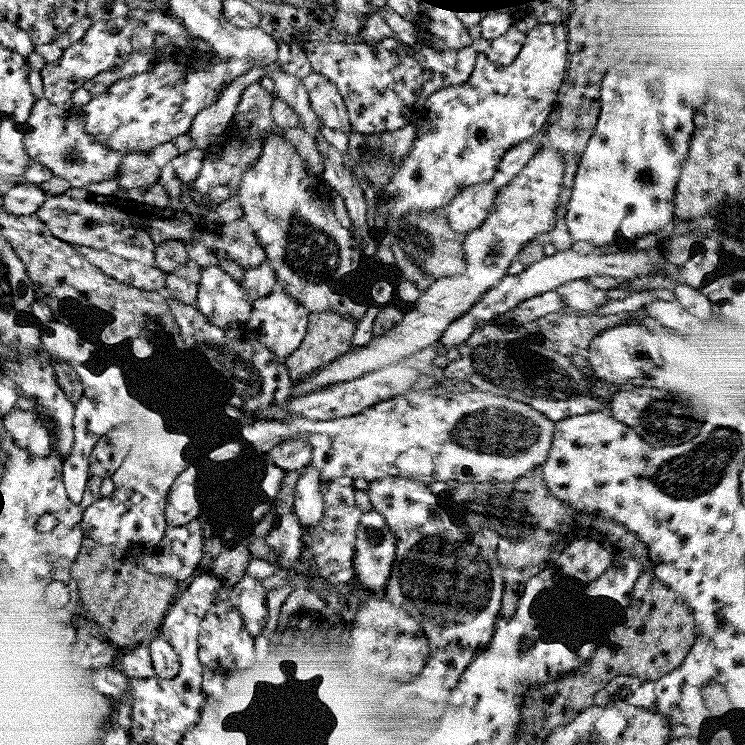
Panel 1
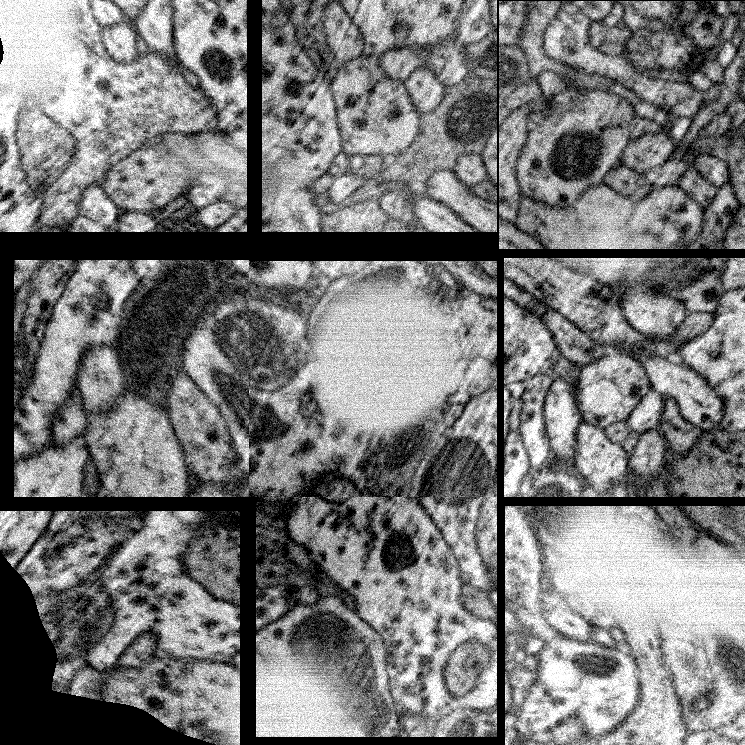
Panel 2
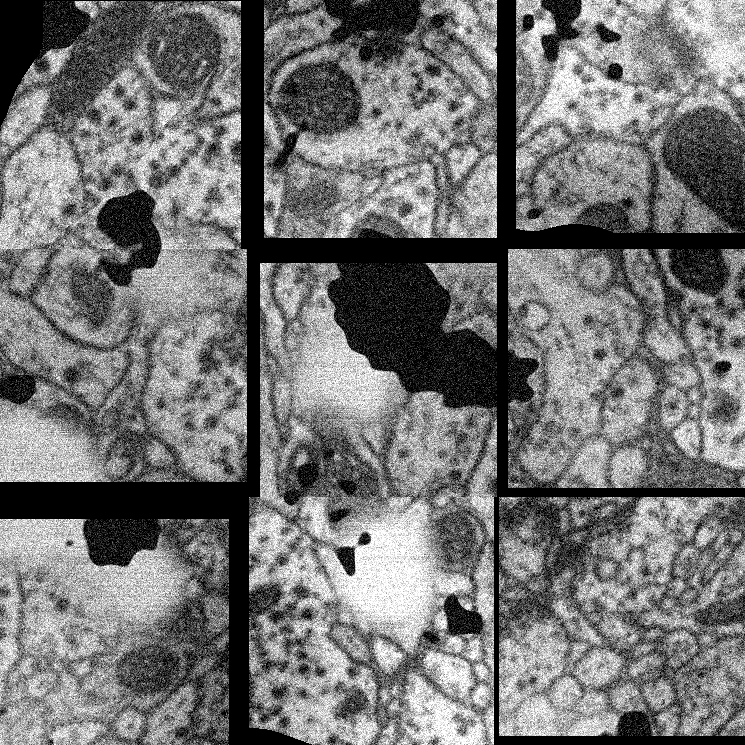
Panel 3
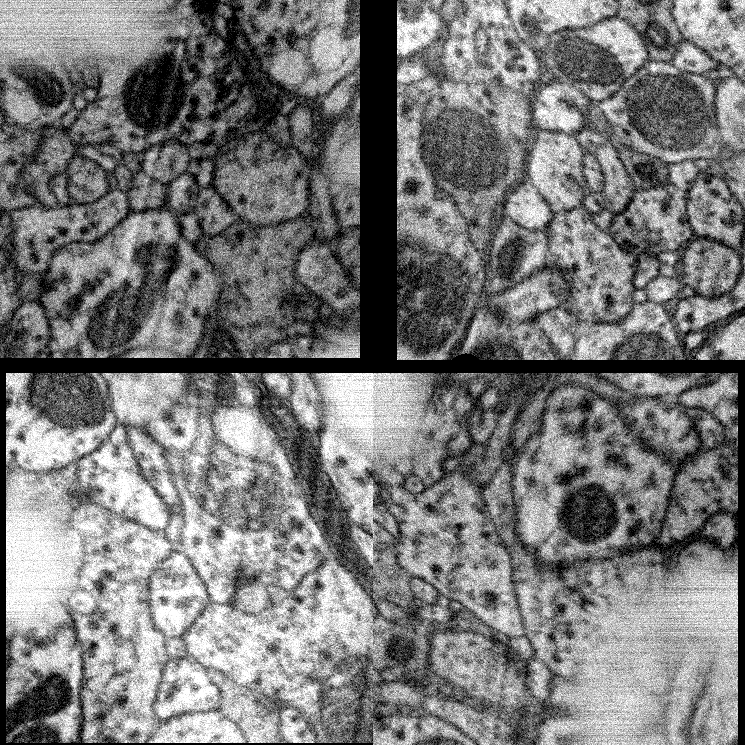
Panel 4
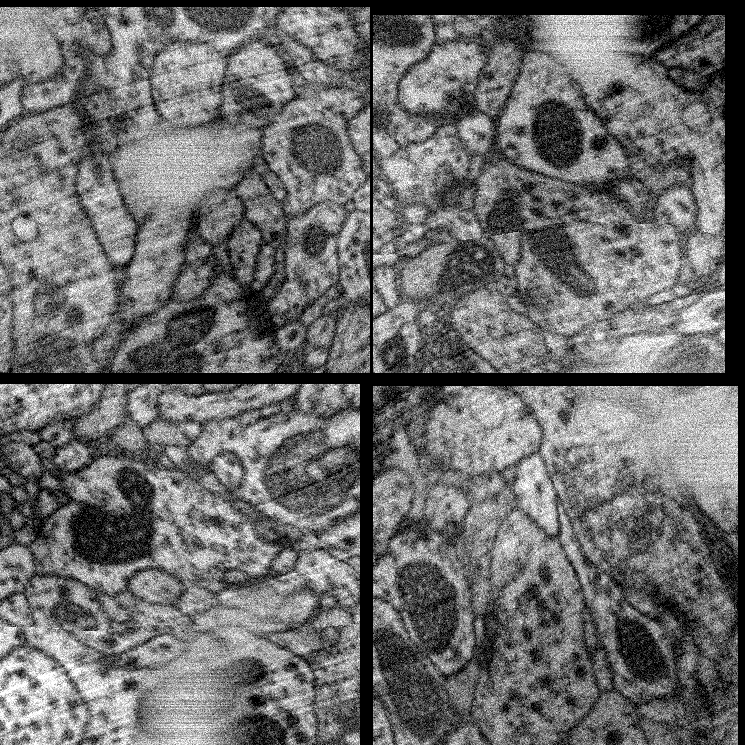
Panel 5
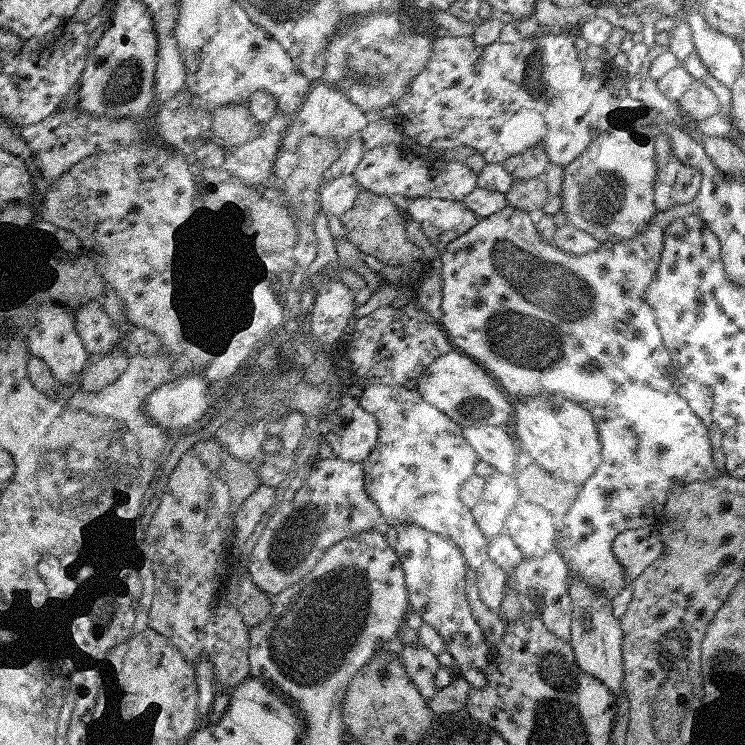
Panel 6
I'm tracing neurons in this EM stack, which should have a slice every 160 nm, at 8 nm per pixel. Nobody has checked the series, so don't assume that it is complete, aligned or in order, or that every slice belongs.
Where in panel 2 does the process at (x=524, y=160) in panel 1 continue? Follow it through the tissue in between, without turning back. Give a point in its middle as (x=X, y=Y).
(x=400, y=64)

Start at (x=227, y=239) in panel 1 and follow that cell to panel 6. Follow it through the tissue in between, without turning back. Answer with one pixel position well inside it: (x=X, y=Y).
(x=531, y=164)

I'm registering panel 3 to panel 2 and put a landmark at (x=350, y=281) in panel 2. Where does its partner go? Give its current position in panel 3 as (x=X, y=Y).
(x=289, y=17)

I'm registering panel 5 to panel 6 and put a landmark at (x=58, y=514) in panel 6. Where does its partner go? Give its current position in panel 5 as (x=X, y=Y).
(x=647, y=540)

